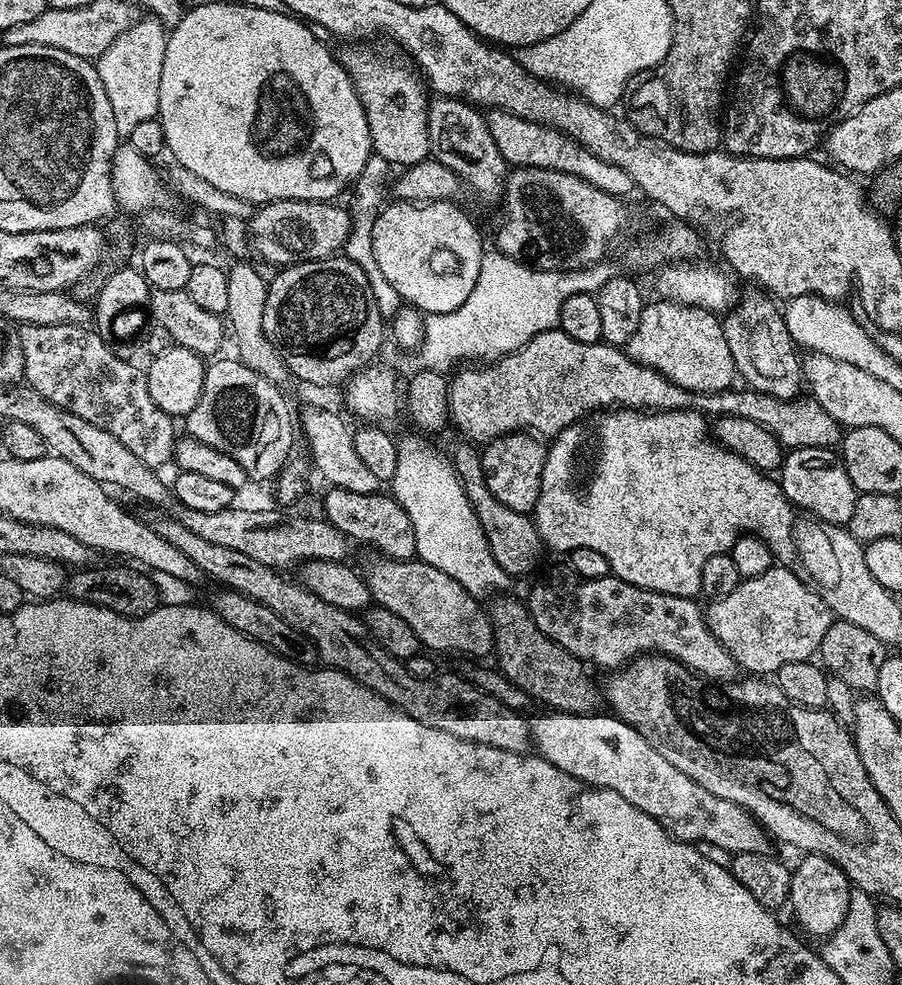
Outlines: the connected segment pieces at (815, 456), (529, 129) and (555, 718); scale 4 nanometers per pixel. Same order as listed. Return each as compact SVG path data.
M794 448L785 455L778 469L778 483L790 503L807 515L829 525L847 525L854 514L857 490L846 474L844 461L832 448Z
M492 110L487 113L488 129L494 138L498 150L502 150L502 158L509 166L517 168L549 168L558 170L562 174L574 174L590 186L602 190L611 196L627 197L628 191L633 191L634 185L630 174L618 166L606 163L602 158L590 154L577 142L571 140L565 132L556 128L547 128L545 124L535 124L529 120L523 120L517 116L511 116L509 112Z
M541 711L541 716L531 717L530 740L535 751L550 761L558 770L578 778L590 788L614 790L614 794L622 794L630 806L638 806L654 822L658 822L677 840L686 840L689 844L699 846L702 842L710 842L710 846L719 846L733 854L738 852L768 852L770 837L764 827L758 823L745 808L738 807L734 802L726 802L726 798L718 798L718 794L710 794L710 790L698 786L694 778L686 778L678 766L670 766L638 730L634 730L614 714L574 714L573 712Z

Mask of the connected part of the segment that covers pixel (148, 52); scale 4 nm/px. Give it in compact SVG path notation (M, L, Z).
M156 18L147 19L137 19L136 24L95 61L98 78L102 78L106 98L110 98L110 107L114 109L116 129L122 134L134 130L138 122L157 119L160 110L162 58L166 58L168 32Z

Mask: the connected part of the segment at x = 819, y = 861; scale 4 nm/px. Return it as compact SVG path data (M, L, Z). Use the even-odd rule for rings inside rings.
M804 854L799 859L800 861L794 864L792 868L792 881L788 895L788 904L790 909L792 908L792 916L796 919L797 925L795 924L795 927L805 937L820 936L819 938L827 938L834 934L834 930L838 930L838 926L842 926L842 918L846 918L853 885L850 883L847 874L830 858Z

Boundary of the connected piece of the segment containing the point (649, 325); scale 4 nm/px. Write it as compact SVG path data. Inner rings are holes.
M669 300L645 303L642 322L638 322L626 351L634 362L661 372L687 392L727 392L733 387L732 380L737 379L721 317L704 308L688 308Z

